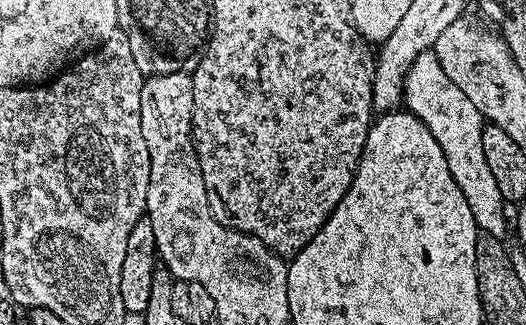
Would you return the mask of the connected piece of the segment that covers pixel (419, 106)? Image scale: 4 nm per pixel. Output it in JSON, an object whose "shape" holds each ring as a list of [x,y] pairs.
{"shape":[[[433,50],[420,52],[420,56],[412,60],[412,68],[406,73],[404,106],[429,128],[432,136],[436,136],[436,144],[440,144],[440,152],[444,152],[444,160],[448,160],[448,172],[452,172],[452,180],[456,180],[460,192],[464,192],[464,200],[468,200],[468,208],[472,208],[479,231],[505,239],[507,207],[488,169],[488,160],[484,160],[483,116],[476,104],[444,76],[444,68],[440,68],[440,60],[436,60]]]}

